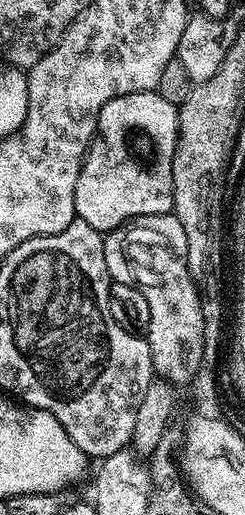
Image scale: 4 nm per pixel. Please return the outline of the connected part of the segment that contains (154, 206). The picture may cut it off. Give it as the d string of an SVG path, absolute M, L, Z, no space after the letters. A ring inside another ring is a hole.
M156 90L126 94L106 102L96 123L96 134L92 137L92 145L84 156L84 164L78 174L78 186L74 190L77 217L94 226L94 230L98 230L101 234L107 234L121 224L137 220L139 216L163 216L171 213L172 163L178 137L180 137L178 108L166 102Z

